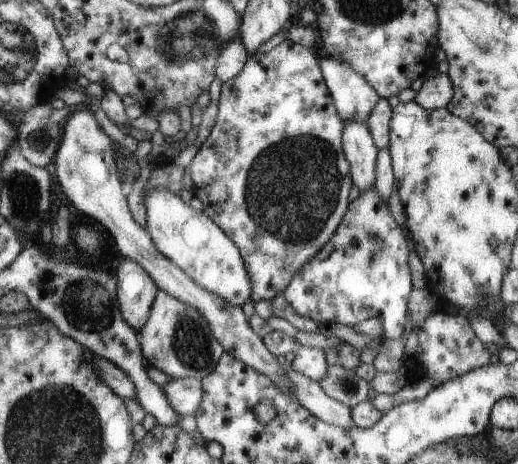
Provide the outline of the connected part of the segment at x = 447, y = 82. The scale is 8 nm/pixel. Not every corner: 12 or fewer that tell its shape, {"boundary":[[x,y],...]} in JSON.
{"boundary":[[438,72],[415,92],[419,107],[445,108],[454,95],[447,74]]}

